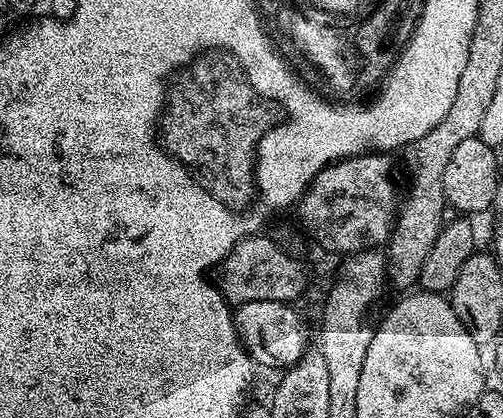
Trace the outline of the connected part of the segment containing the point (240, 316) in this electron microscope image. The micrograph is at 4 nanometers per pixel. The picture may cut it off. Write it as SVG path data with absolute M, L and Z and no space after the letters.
M257 300L241 304L234 311L235 331L256 367L268 366L274 372L282 372L288 366L296 366L304 352L309 349L307 326L295 308L285 302Z

